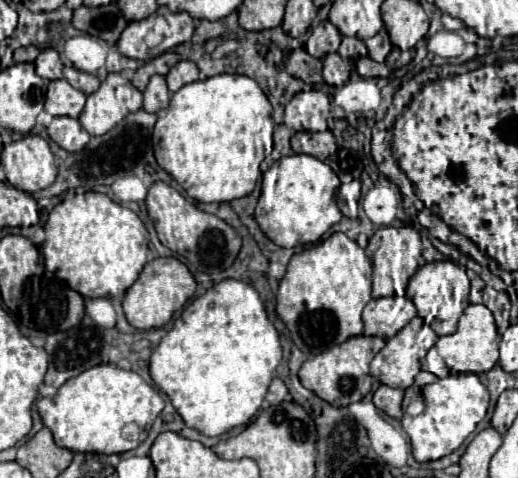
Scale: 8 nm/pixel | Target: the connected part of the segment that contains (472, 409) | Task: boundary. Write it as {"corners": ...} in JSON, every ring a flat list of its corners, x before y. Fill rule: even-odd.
{"corners":[[420,371,414,383,405,390,403,408,402,428,410,436,414,458,418,462,430,462,454,452,474,432,476,424,484,420,488,410,488,390,477,374,454,374,438,378,430,372],[412,391,420,393,425,402,424,412,415,416,406,413,409,404,418,399,412,398]]}

